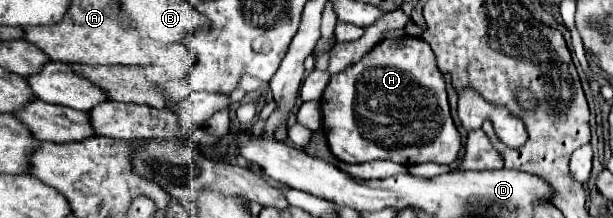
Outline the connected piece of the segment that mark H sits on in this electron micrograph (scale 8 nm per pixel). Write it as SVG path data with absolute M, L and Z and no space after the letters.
M413 36L383 40L375 44L373 50L367 52L357 64L331 76L321 96L321 114L321 130L327 138L329 150L341 162L361 164L371 160L391 160L405 166L421 162L451 164L461 150L461 136L449 114L445 80L435 66L435 54L427 42Z

